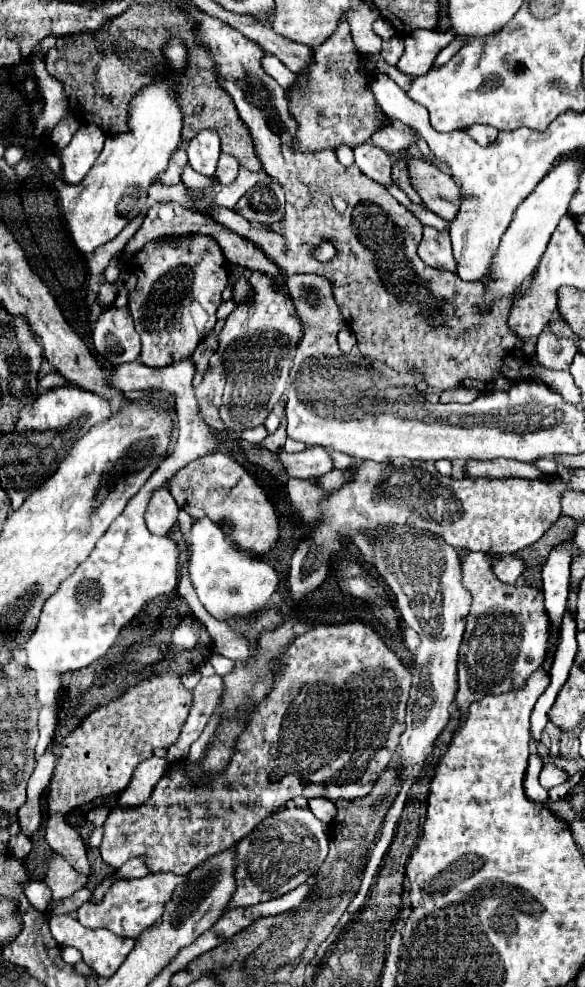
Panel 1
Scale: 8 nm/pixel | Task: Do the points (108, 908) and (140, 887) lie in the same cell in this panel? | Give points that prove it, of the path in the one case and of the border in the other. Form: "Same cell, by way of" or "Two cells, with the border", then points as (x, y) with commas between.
Same cell, by way of (107, 905)

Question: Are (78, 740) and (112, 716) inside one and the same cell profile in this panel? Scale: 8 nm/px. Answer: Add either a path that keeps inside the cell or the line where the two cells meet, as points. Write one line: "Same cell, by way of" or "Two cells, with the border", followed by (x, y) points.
Same cell, by way of (82, 743)

